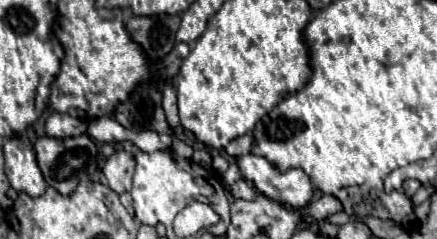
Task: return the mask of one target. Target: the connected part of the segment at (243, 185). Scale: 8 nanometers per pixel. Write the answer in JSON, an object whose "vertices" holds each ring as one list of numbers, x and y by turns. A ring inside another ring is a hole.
{"vertices":[[242,178,228,187,228,190,236,199,251,200,254,199,256,195,255,189,251,188]]}

